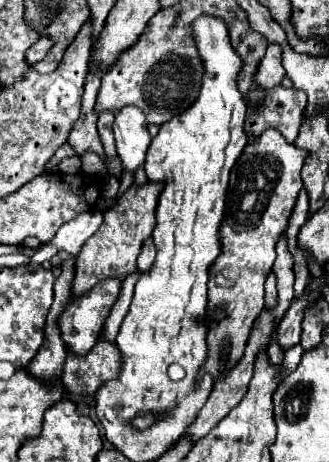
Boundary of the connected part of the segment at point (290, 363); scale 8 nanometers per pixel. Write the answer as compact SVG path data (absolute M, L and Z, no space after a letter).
M300 344L290 347L284 351L284 361L282 361L282 373L290 373L296 369L296 365L300 363L300 357L302 357L304 350Z

